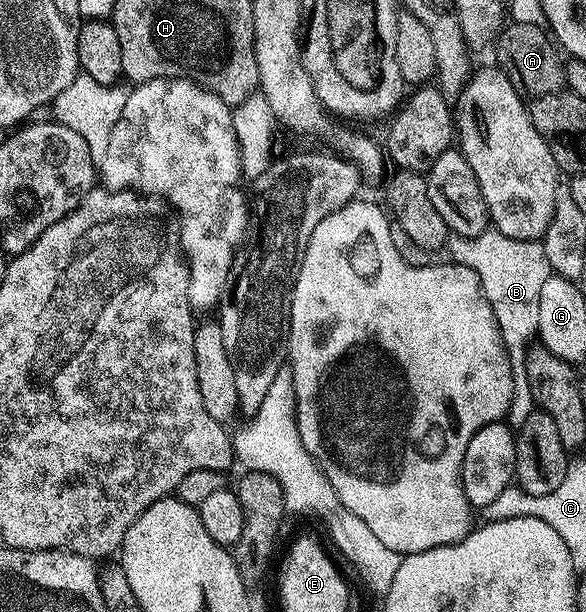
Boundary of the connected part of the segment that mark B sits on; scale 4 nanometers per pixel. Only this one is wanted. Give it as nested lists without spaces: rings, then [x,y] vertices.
[[[487,230],[478,236],[450,235],[448,252],[448,259],[452,263],[467,266],[467,270],[475,270],[475,274],[479,274],[481,288],[495,314],[495,322],[501,331],[501,343],[507,350],[513,371],[513,397],[507,420],[510,425],[519,426],[527,414],[535,411],[531,386],[527,386],[525,354],[529,348],[528,340],[537,336],[539,294],[543,291],[543,282],[547,282],[551,275],[547,250],[541,240],[507,238],[507,234]]]

